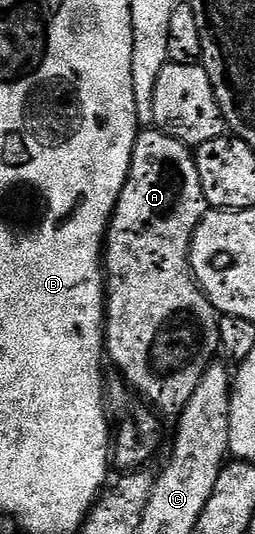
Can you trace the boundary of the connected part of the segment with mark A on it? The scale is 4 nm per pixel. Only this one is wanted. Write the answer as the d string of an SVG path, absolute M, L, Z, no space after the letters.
M149 129L136 136L122 193L108 221L102 270L106 276L106 355L129 388L157 412L179 413L190 401L198 381L219 348L218 315L196 286L188 265L188 250L196 226L204 220L206 204L193 152L169 135Z

